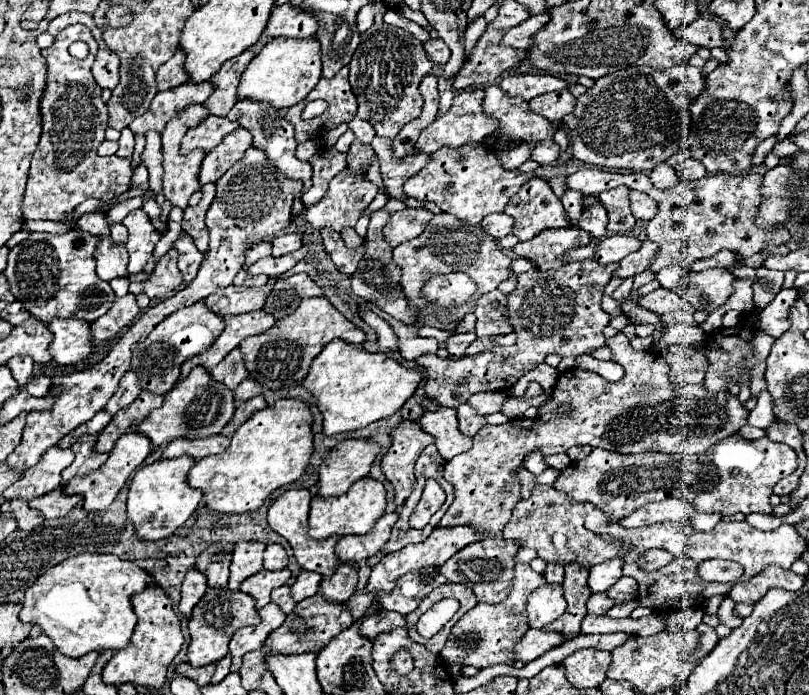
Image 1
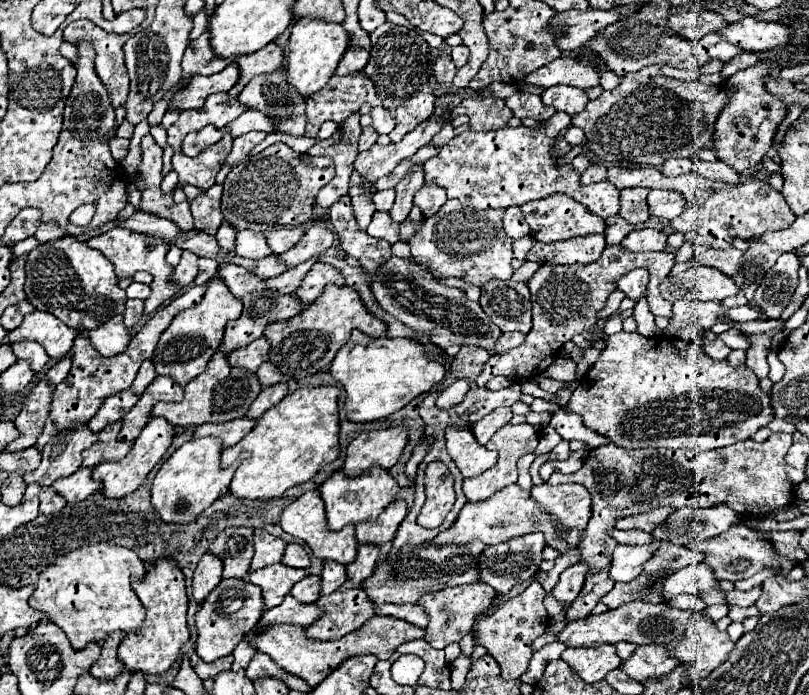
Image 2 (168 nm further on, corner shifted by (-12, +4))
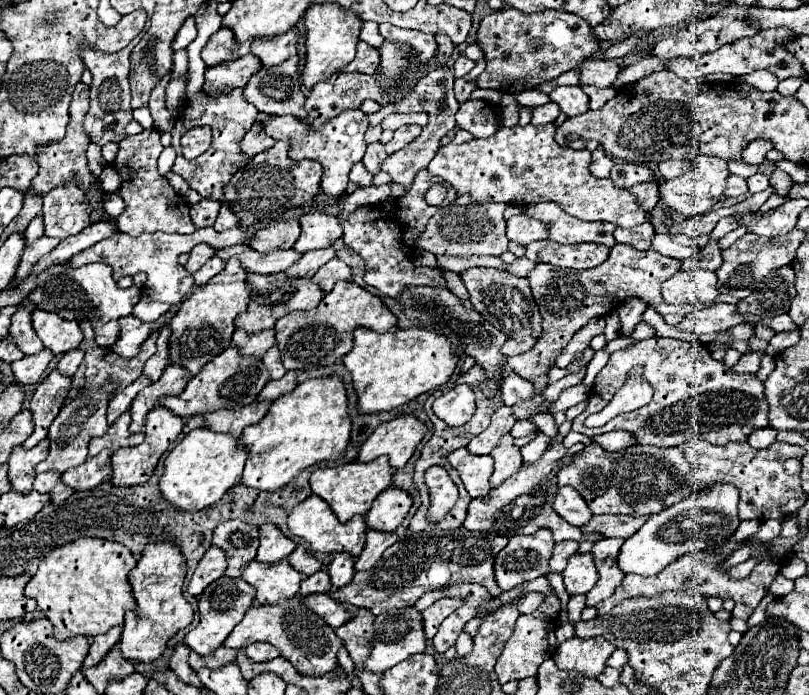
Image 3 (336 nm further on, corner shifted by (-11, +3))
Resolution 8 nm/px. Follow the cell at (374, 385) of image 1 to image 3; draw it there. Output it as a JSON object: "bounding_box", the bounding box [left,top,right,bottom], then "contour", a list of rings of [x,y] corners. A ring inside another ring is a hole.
{"bounding_box":[344,327,460,413],"contour":[[[358,327],[354,331],[354,349],[346,355],[344,365],[352,373],[352,383],[358,393],[358,409],[362,413],[376,413],[390,411],[448,383],[458,361],[460,357],[452,351],[448,337],[430,329],[410,327],[374,333],[366,327]]]}

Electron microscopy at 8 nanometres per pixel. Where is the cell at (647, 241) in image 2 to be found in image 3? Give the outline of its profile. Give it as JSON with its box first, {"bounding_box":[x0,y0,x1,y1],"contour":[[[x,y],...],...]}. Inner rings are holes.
{"bounding_box":[652,235,700,261],"contour":[[[656,235],[652,239],[652,249],[680,261],[690,259],[700,251],[696,241],[688,235]]]}

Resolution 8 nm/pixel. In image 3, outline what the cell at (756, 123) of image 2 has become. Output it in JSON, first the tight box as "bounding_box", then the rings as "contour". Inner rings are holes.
{"bounding_box":[742,139,772,165],"contour":[[[758,139],[752,141],[746,149],[742,149],[742,161],[750,163],[750,165],[760,165],[766,159],[766,153],[772,149],[772,141],[768,139]]]}

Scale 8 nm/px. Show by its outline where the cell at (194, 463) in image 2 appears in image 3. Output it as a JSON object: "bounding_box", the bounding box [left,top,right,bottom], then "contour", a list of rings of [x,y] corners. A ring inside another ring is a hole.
{"bounding_box":[160,427,248,511],"contour":[[[208,427],[190,431],[168,455],[164,475],[160,479],[160,491],[172,505],[184,511],[200,511],[220,501],[220,497],[240,481],[248,449],[240,449],[240,439],[214,433]]]}

